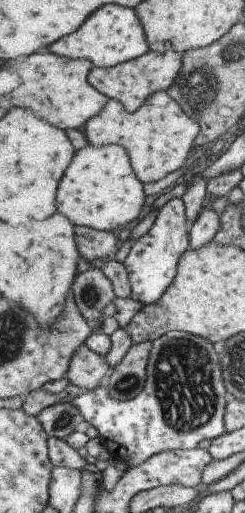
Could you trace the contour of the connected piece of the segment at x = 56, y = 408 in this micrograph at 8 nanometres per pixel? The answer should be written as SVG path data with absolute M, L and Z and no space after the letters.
M57 403L47 406L38 413L36 417L40 427L46 433L46 436L53 436L65 440L68 435L75 432L78 423L84 425L84 419L80 415L80 411L76 407L72 407L70 403Z

